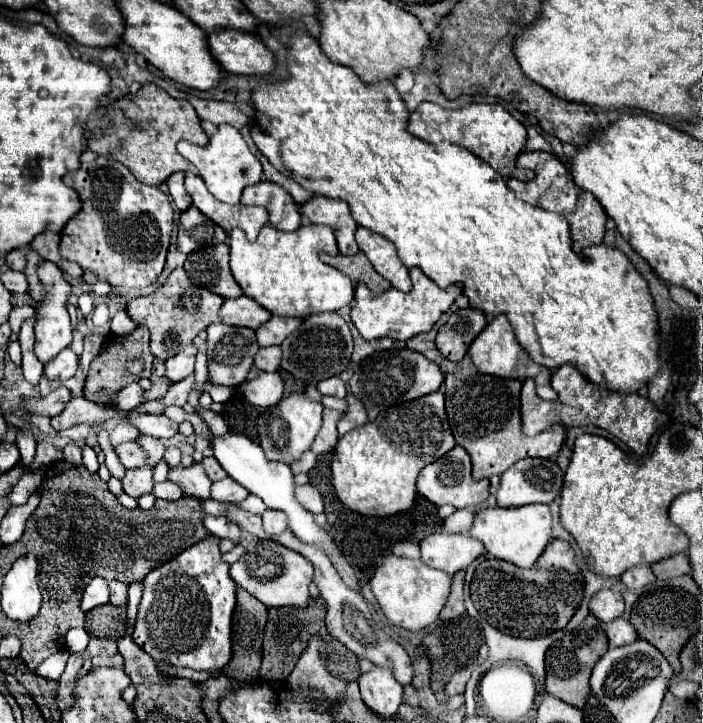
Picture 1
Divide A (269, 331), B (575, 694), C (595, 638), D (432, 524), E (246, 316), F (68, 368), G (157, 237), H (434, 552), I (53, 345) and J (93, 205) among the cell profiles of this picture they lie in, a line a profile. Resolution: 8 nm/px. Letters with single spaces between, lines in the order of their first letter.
A
B C
D
E
F
G J
H
I

